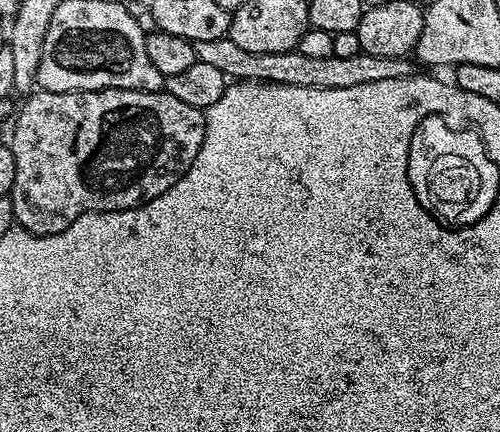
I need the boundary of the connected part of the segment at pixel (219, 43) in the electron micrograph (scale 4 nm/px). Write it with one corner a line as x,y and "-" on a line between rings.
227,36
220,40
200,40
194,43
194,51
198,61
204,64
212,64
220,72
226,74
227,79
241,80
243,82
275,82
276,84
288,84
296,88
356,88
356,84
372,84
375,80
396,80
408,78
415,73
415,63
409,57
400,56
372,56
360,53
356,56
304,56
299,50
288,52
248,52
245,48
239,48
232,44

